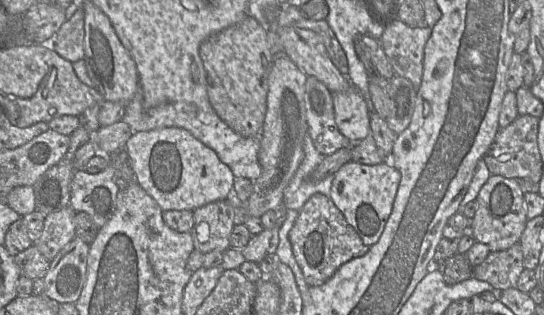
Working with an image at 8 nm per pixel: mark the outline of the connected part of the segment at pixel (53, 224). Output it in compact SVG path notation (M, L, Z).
M67 206L45 217L42 233L33 245L50 263L59 251L76 237L75 214L76 212Z

